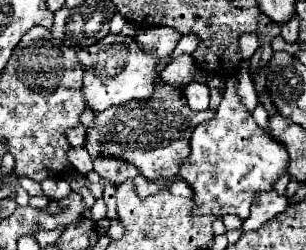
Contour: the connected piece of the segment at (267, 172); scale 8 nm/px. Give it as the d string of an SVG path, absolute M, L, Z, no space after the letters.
M227 78L225 94L217 108L217 114L195 128L189 146L191 154L181 164L179 176L193 190L193 216L213 214L217 218L232 214L241 220L250 215L251 202L257 192L273 190L275 180L287 170L289 154L285 146L263 132L253 116L243 108L237 96L237 78Z

